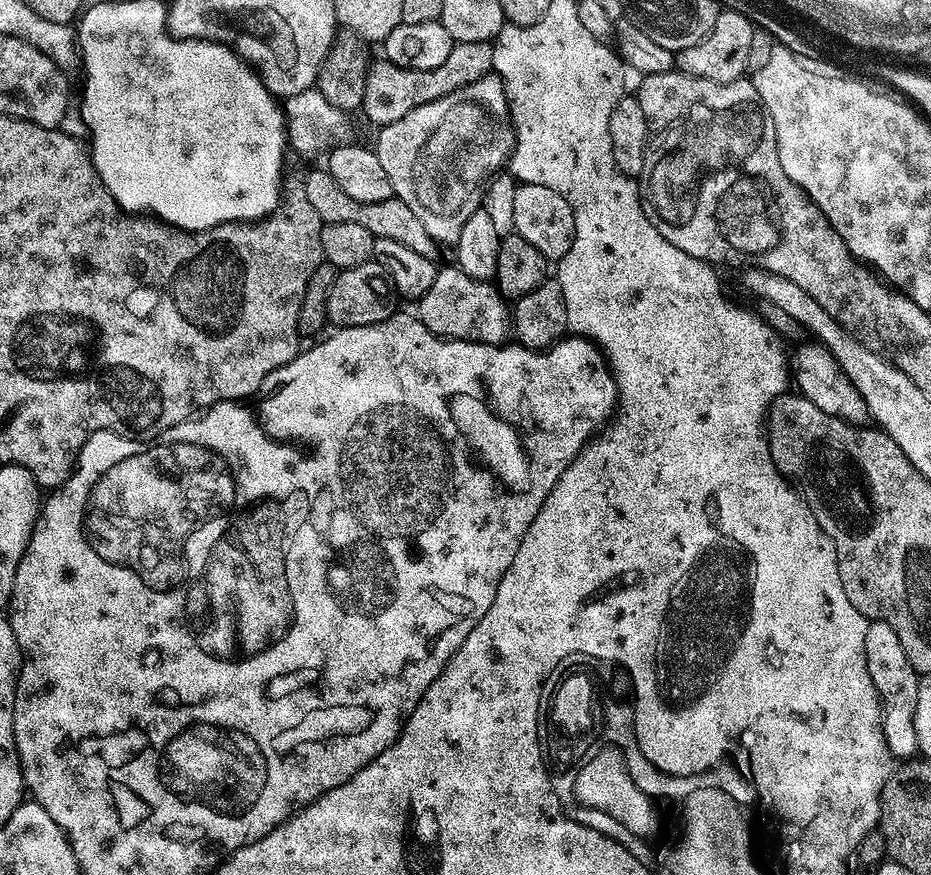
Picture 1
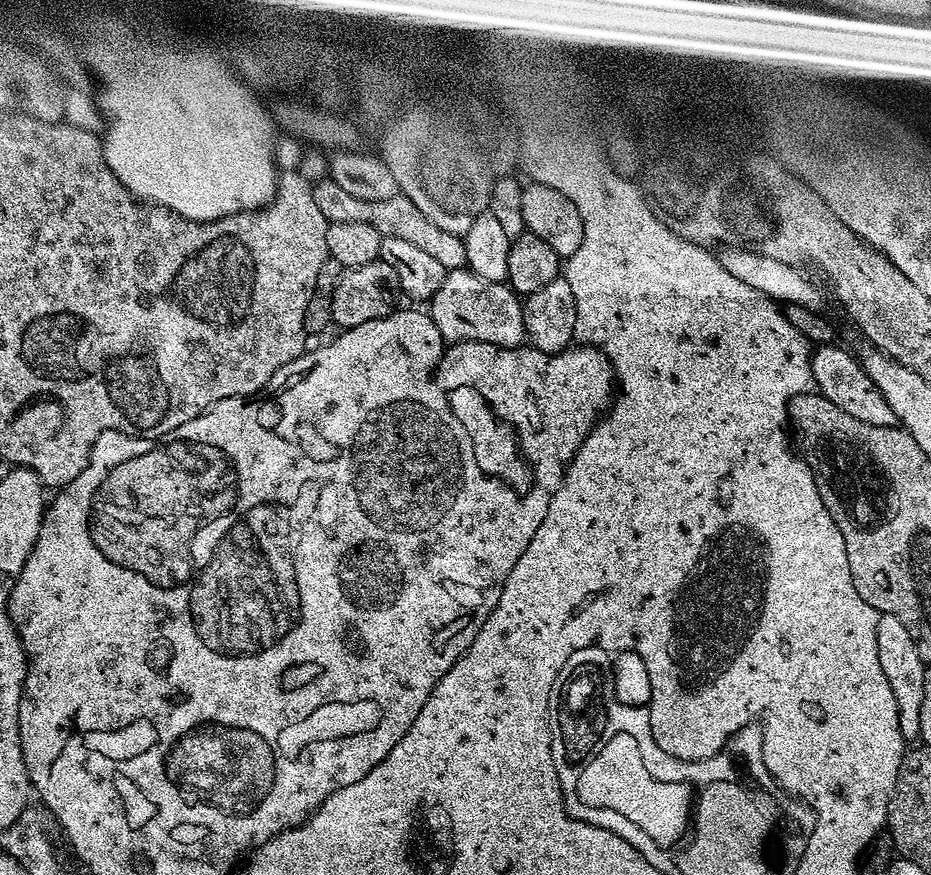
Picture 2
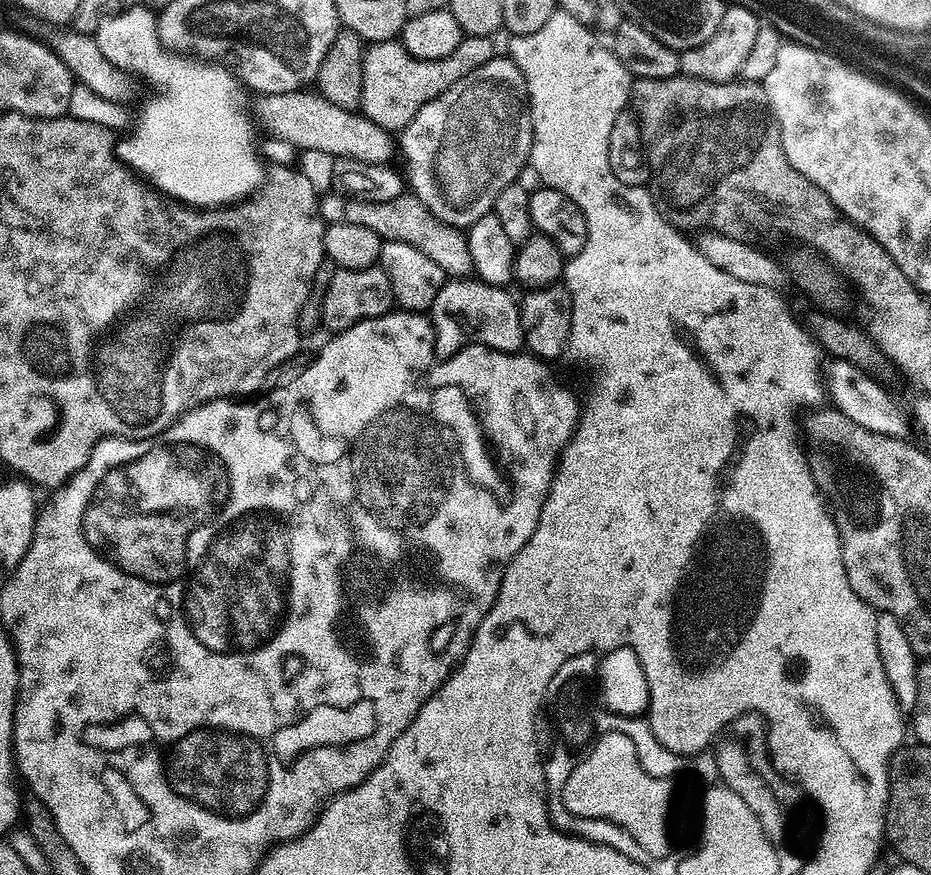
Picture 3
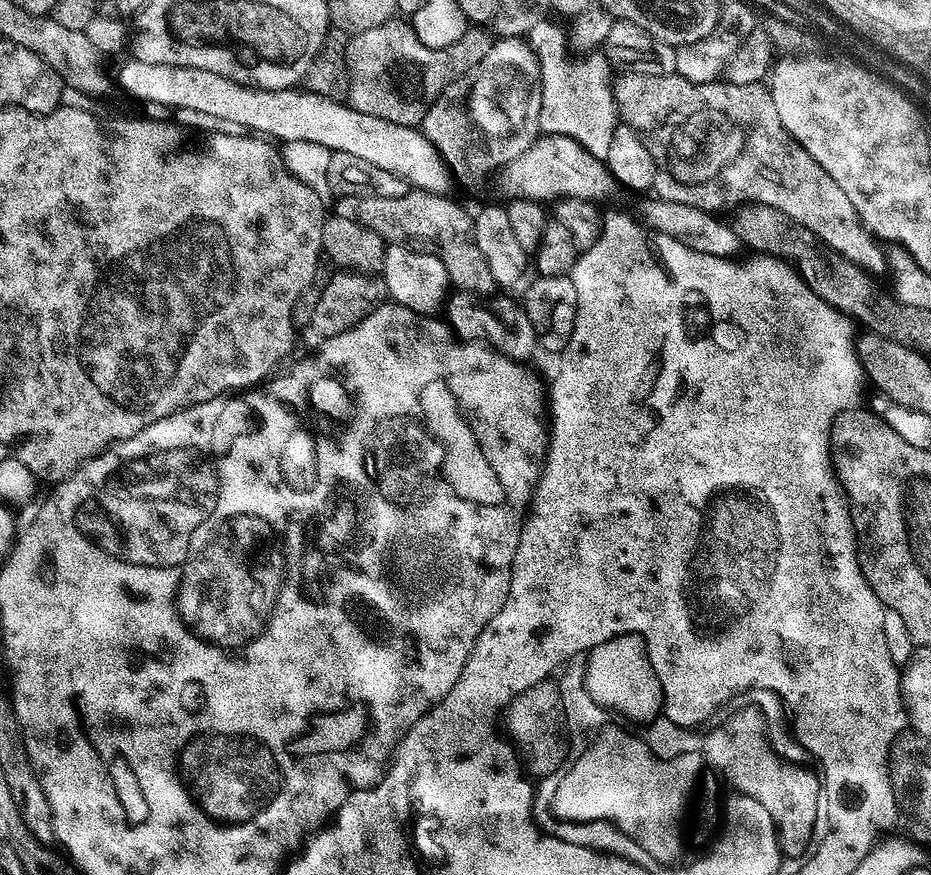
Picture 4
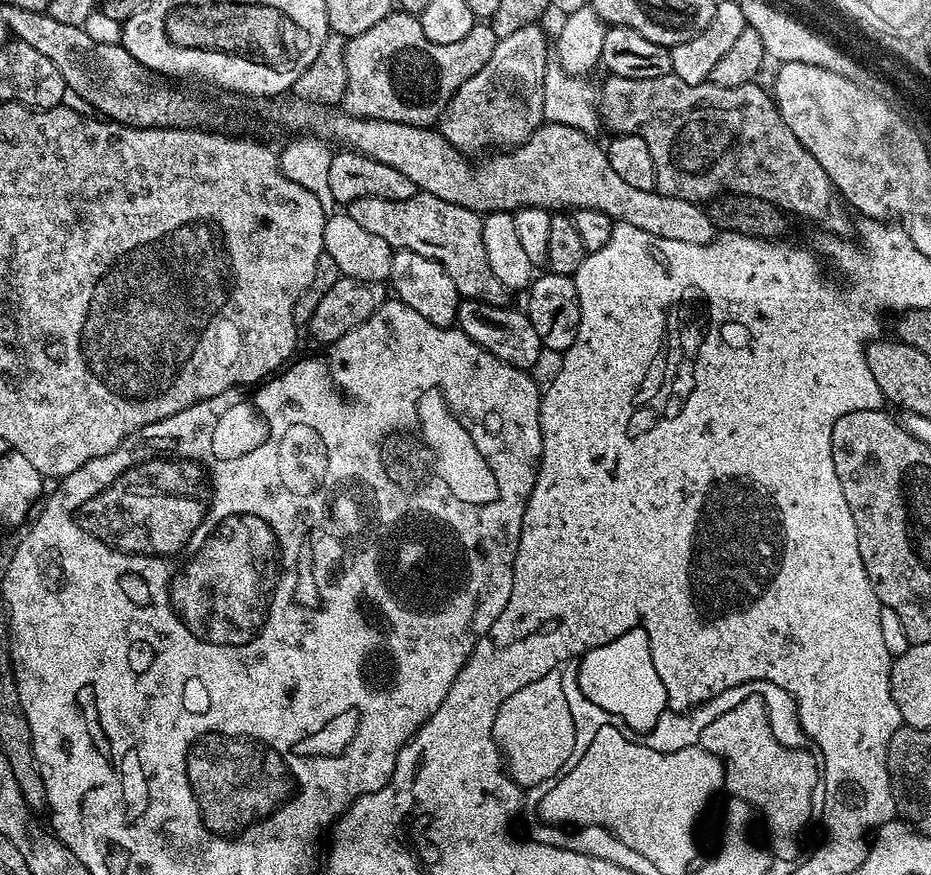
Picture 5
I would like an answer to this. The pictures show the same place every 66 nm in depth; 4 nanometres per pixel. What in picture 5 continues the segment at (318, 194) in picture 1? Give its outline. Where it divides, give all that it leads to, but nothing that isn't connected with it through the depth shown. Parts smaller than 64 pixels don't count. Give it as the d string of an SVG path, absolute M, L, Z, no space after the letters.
M417 191L415 196L405 200L358 198L353 204L347 205L346 215L354 218L358 226L370 230L370 234L386 238L386 242L394 250L414 250L414 254L422 254L438 262L446 270L446 274L454 278L454 286L461 298L494 306L509 303L509 289L498 282L498 274L490 270L490 258L486 258L486 246L482 242L484 222L481 213L431 196L429 192Z

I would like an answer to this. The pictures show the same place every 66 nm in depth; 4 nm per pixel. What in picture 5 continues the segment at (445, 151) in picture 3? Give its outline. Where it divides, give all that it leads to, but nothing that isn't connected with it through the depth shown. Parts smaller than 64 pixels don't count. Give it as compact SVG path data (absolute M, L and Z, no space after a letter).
M539 23L522 26L522 30L514 30L514 34L501 36L494 46L494 54L490 54L490 62L478 70L449 100L438 121L438 131L457 152L471 154L483 148L492 150L511 150L519 144L525 144L544 120L544 79L550 67L550 44L544 38Z

